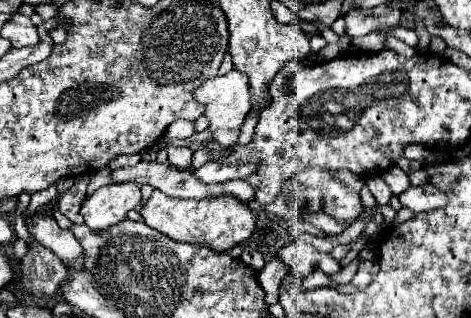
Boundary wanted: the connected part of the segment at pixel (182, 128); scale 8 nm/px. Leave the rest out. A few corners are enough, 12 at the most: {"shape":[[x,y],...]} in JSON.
{"shape":[[179,119],[167,130],[169,138],[189,138],[194,122]]}

